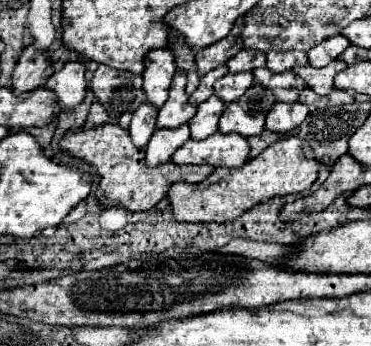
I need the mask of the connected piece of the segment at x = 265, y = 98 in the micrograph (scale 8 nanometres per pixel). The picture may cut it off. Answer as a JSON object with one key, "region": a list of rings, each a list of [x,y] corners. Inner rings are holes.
{"region":[[[253,84],[237,102],[225,106],[219,130],[221,132],[237,132],[245,138],[257,136],[265,130],[265,116],[275,106],[277,98],[267,88]]]}

